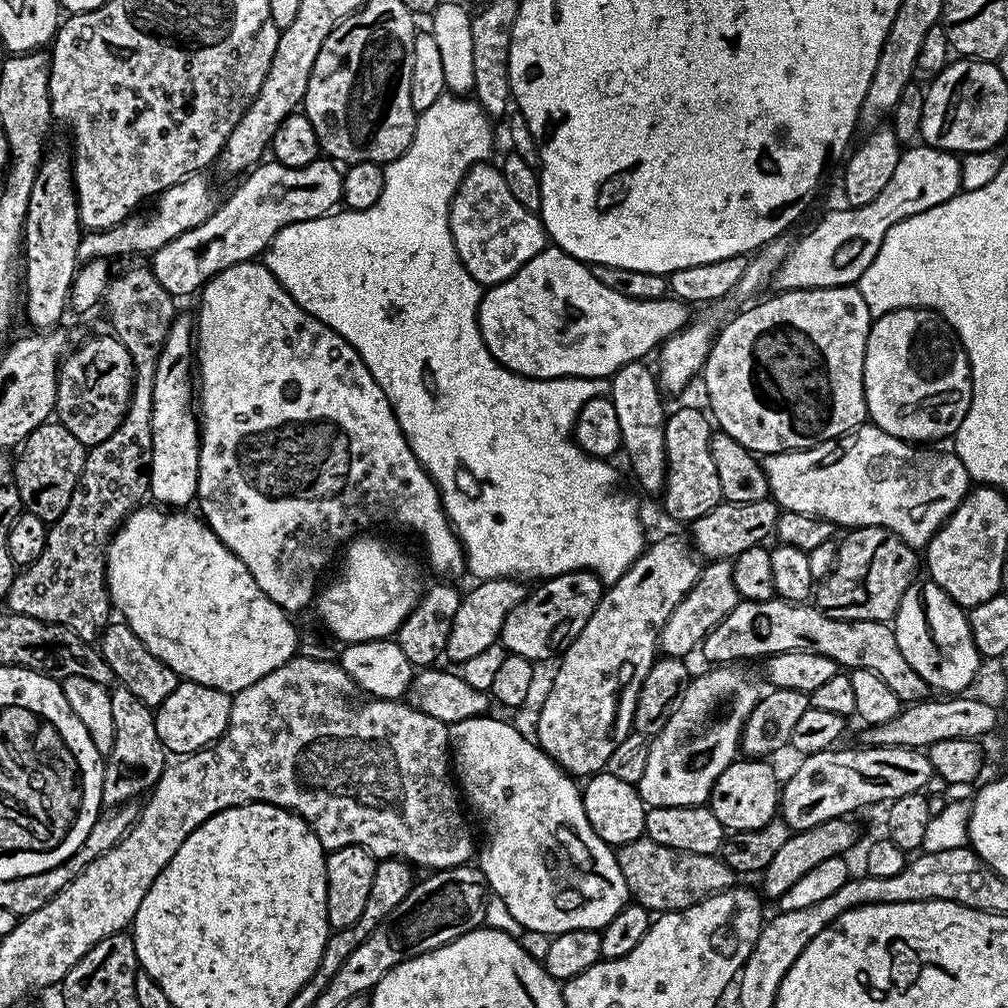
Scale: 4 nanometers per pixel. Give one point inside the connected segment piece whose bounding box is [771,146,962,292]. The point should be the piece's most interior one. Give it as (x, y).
(835, 252)

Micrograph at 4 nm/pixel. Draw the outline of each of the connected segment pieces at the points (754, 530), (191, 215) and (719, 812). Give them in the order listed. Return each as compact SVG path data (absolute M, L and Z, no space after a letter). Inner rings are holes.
M771 498L758 502L738 502L737 504L722 502L718 506L714 506L714 510L702 514L702 518L691 521L691 547L708 562L735 558L746 550L750 550L750 546L764 544L767 536L771 537L775 533L781 511L780 505Z
M203 175L185 176L182 182L170 186L161 192L155 201L156 209L145 220L139 220L136 214L129 215L116 228L107 228L105 232L85 231L80 237L78 261L87 262L99 258L113 258L119 252L145 252L151 254L158 251L166 242L170 242L178 234L190 230L194 225L206 222L212 212L212 188L204 181Z
M737 758L733 760L712 787L710 807L714 818L733 833L757 831L771 820L777 819L780 807L781 781L776 781L776 772L764 758Z

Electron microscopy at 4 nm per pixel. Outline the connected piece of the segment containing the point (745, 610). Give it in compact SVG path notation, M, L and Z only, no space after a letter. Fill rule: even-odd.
M773 598L770 600L741 600L710 630L710 634L704 639L702 653L712 666L728 666L733 662L748 662L751 656L767 658L778 652L813 652L830 658L844 670L861 668L877 673L886 686L898 695L902 704L916 703L927 699L930 694L928 683L921 678L916 670L904 659L898 642L895 629L882 620L839 620L830 618L827 612L820 611L811 603L791 604L789 600Z

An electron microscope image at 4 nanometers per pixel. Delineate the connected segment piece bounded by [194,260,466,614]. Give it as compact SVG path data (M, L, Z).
M247 260L241 264L230 266L226 270L222 270L216 277L208 281L198 293L198 301L200 300L200 309L194 315L194 364L198 369L198 423L200 425L200 469L198 470L198 490L196 491L196 500L200 509L199 515L205 524L214 530L214 534L218 534L221 542L241 560L250 570L250 574L254 578L254 582L258 582L258 586L278 607L283 608L289 614L300 612L304 607L311 605L318 595L318 587L316 583L320 580L320 575L324 572L324 567L332 560L332 555L336 551L339 553L342 546L347 545L357 534L363 533L371 524L376 524L379 520L393 520L396 524L401 524L404 528L409 528L412 532L420 535L420 540L424 543L424 548L428 551L428 564L437 572L440 578L456 578L452 576L464 576L466 565L464 563L464 548L460 544L460 540L456 537L456 531L452 528L447 514L444 512L444 504L440 501L440 491L436 489L436 483L430 478L430 474L420 465L420 460L414 458L414 454L410 450L410 446L406 442L406 438L402 434L402 430L396 421L396 415L392 409L392 404L388 401L388 395L382 390L382 386L378 386L378 382L374 382L374 378L370 374L368 367L362 362L362 358L354 350L354 346L350 346L346 342L346 338L342 338L334 330L330 330L330 326L326 326L322 322L318 322L318 318L314 318L302 306L298 306L298 302L294 302L294 298L290 298L290 294L282 287L274 278L274 274L262 262L256 260Z

